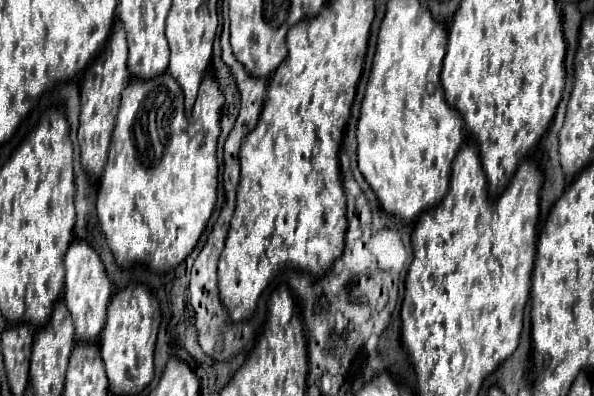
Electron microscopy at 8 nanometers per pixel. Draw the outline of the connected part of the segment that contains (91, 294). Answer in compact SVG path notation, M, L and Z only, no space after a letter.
M74 240L66 254L64 254L64 268L66 268L66 284L64 284L64 300L74 320L76 338L82 342L98 340L98 334L106 322L106 306L112 298L112 282L104 270L104 264L98 252L86 240Z

